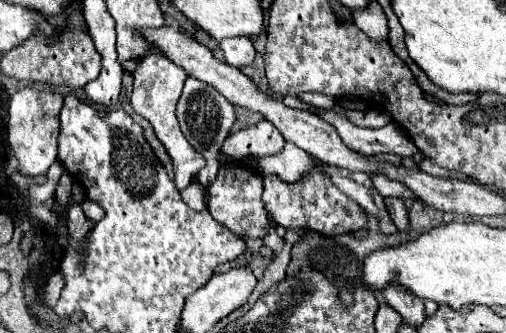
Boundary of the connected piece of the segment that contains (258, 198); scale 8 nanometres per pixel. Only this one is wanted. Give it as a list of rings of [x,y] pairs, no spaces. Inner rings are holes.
[[[244,162],[222,164],[216,180],[208,186],[208,210],[216,222],[224,224],[238,236],[264,238],[270,230],[268,214],[262,206],[262,176],[248,168]]]

